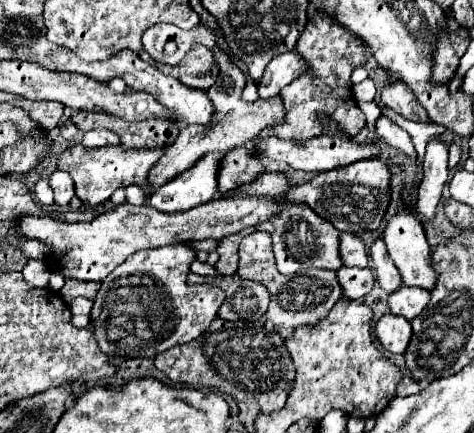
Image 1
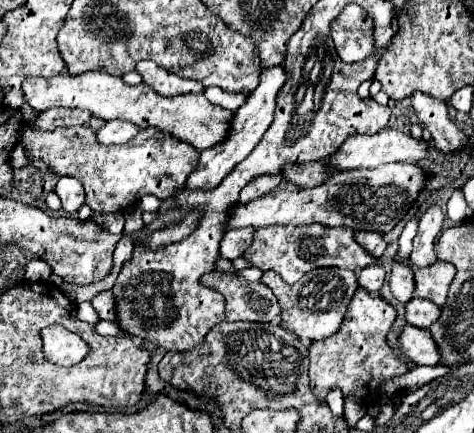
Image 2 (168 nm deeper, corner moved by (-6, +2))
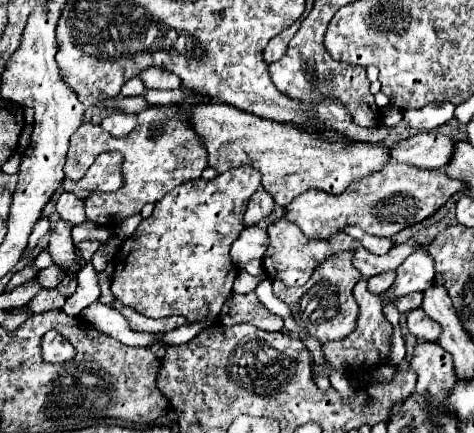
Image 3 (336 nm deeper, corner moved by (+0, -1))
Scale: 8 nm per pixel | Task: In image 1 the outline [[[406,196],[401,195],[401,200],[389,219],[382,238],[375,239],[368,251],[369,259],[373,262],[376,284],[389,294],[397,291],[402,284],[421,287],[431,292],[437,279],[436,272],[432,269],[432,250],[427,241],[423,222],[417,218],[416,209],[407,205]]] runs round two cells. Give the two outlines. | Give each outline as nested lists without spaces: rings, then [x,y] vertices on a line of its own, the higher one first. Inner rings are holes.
[[[406,194],[401,195],[401,200],[395,209],[395,213],[387,223],[382,239],[386,243],[387,251],[401,273],[402,284],[421,287],[429,292],[434,289],[437,275],[432,269],[432,250],[427,241],[423,222],[417,218],[416,209],[408,206]]]
[[[379,237],[370,247],[368,254],[373,262],[376,284],[379,284],[386,293],[397,291],[402,285],[402,277],[387,251],[385,241]]]

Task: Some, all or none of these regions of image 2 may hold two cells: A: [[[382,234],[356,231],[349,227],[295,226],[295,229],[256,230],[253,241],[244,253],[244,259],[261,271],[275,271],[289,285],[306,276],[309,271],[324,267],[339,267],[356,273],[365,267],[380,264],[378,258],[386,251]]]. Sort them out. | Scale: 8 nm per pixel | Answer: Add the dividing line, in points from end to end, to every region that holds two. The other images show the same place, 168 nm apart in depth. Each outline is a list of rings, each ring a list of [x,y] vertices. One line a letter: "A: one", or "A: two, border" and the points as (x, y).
A: two, border (354, 230), (354, 238), (372, 256), (377, 258)

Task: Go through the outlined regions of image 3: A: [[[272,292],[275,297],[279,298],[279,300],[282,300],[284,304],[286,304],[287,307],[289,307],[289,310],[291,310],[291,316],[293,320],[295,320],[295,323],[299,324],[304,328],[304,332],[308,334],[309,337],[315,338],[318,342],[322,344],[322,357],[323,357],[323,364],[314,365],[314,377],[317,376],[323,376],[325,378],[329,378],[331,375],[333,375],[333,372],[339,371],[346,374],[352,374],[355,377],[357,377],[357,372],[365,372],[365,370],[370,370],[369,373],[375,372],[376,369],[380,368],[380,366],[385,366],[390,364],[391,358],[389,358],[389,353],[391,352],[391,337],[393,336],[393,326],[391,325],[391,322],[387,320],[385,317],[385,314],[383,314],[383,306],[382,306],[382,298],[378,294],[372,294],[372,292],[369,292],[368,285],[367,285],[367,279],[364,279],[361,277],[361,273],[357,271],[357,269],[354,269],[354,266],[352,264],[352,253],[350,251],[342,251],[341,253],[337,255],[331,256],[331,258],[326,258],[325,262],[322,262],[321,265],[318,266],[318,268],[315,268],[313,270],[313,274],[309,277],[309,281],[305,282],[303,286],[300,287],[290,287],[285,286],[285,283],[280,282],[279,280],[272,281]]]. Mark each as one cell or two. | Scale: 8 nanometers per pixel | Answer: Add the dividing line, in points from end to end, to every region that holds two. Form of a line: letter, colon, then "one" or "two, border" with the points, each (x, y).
A: two, border (362, 278), (352, 288), (358, 306), (354, 330), (339, 340), (322, 344)

